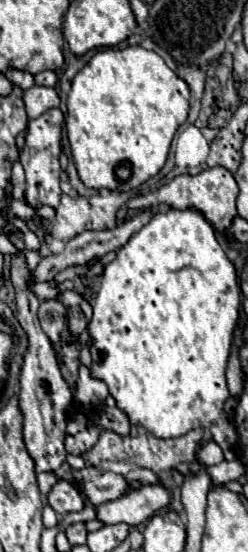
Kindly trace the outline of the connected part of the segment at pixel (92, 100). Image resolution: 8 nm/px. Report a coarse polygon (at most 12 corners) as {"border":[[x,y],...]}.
{"border":[[98,50],[66,134],[84,186],[156,176],[188,84],[154,50]]}

